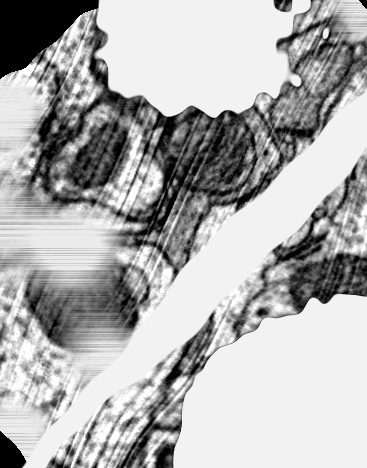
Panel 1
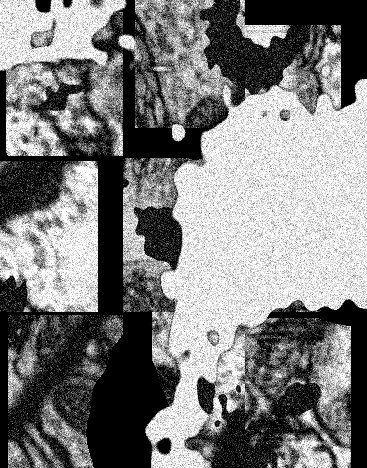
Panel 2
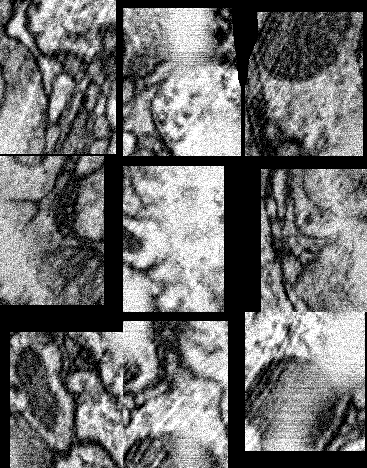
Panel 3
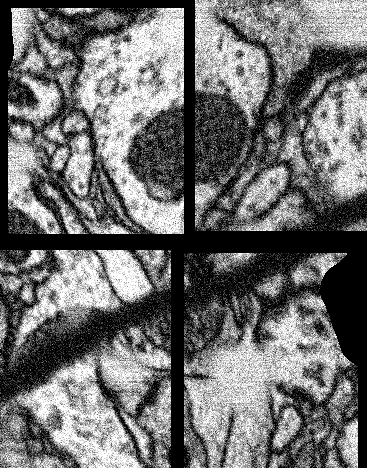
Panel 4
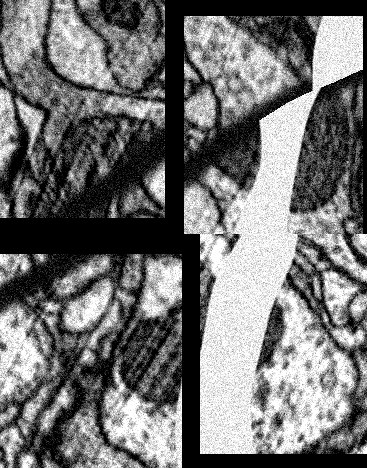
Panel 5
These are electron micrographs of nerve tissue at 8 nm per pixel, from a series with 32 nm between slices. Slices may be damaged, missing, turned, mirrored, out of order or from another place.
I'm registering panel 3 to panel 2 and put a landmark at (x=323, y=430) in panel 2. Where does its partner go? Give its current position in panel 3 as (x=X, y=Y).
(x=32, y=53)

